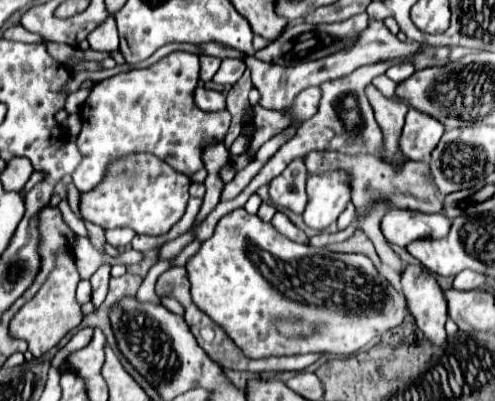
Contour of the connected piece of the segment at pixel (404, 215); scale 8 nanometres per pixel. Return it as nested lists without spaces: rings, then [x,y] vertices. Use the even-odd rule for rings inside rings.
[[[390,207],[380,221],[382,235],[392,245],[406,247],[416,239],[442,239],[448,233],[450,219],[444,213],[426,215],[420,211]]]

